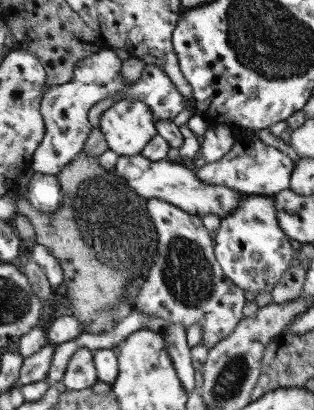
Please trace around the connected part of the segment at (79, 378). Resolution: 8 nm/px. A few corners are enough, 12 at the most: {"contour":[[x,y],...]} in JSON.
{"contour":[[79,348],[69,359],[64,389],[89,389],[98,381],[93,353]]}

